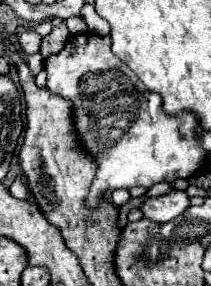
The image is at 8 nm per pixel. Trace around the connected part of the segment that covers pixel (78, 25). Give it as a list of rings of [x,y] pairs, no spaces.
[[[72,16],[72,18],[68,18],[68,20],[66,20],[66,26],[68,26],[68,30],[70,30],[72,34],[86,34],[86,32],[88,32],[88,26],[86,26],[86,22],[82,20],[82,16]]]

